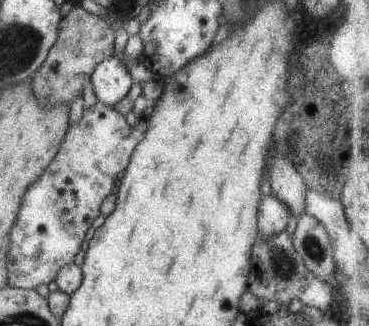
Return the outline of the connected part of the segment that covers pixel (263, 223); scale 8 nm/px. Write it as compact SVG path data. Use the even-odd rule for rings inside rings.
M272 192L270 196L262 196L258 200L258 236L270 237L286 229L291 213L287 207L278 199L275 198Z

